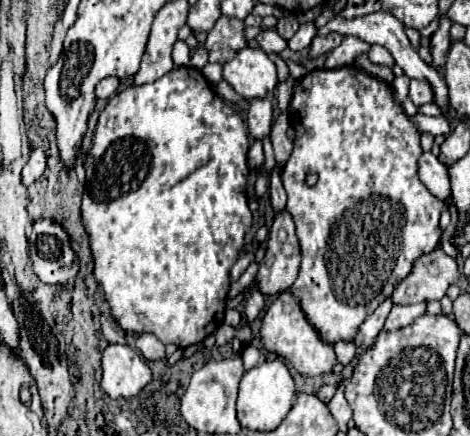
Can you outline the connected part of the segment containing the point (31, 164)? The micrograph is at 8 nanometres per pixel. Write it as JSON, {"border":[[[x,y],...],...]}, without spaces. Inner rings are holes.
{"border":[[[35,148],[35,150],[31,152],[29,162],[23,166],[23,172],[21,172],[21,182],[23,182],[23,186],[31,186],[37,178],[41,178],[41,174],[45,172],[45,164],[47,164],[47,158],[45,158],[43,150]]]}

